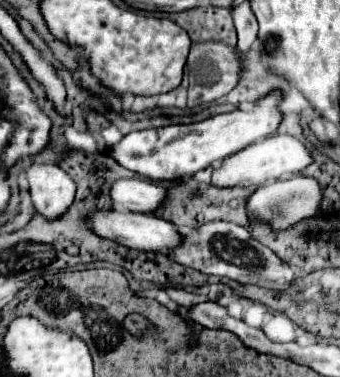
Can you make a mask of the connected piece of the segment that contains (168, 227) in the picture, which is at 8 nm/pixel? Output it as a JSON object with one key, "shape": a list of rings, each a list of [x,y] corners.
{"shape":[[[118,210],[94,212],[94,214],[90,214],[90,226],[94,226],[94,230],[102,238],[110,238],[110,240],[114,240],[122,246],[142,250],[142,252],[174,250],[174,248],[182,246],[182,240],[184,240],[172,222],[168,222],[164,218],[158,218],[154,214],[122,214]]]}

